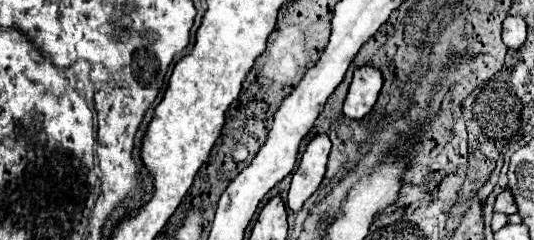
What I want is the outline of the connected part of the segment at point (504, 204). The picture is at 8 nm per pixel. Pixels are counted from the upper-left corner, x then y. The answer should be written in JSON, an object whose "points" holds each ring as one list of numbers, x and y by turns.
{"points":[[504,189,504,191,498,195,496,205,494,205,494,211,502,211,502,213,508,213,508,215,518,211,518,207,516,207,516,203,514,203,514,195,512,195,510,189]]}

